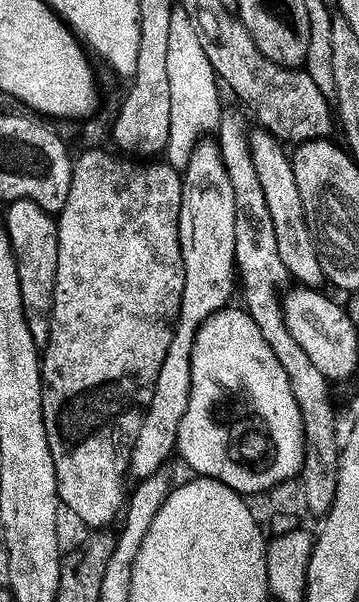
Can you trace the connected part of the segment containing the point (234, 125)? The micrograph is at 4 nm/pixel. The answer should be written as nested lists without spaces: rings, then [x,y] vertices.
[[[228,115],[221,119],[216,131],[220,157],[223,158],[223,165],[226,166],[227,177],[230,178],[230,186],[233,187],[234,193],[238,284],[240,291],[242,290],[245,311],[248,316],[254,318],[270,350],[274,350],[274,358],[278,358],[282,370],[286,370],[286,378],[290,378],[290,390],[294,390],[294,402],[298,402],[304,431],[304,465],[300,467],[298,479],[306,488],[309,513],[313,517],[316,515],[318,518],[324,518],[332,509],[338,482],[341,449],[335,441],[338,410],[337,407],[332,407],[332,392],[328,389],[330,381],[310,362],[309,355],[298,346],[298,343],[294,342],[294,337],[288,332],[285,324],[280,293],[289,283],[290,275],[278,253],[274,225],[258,174],[255,173],[253,159],[250,157],[247,133],[242,119]]]

